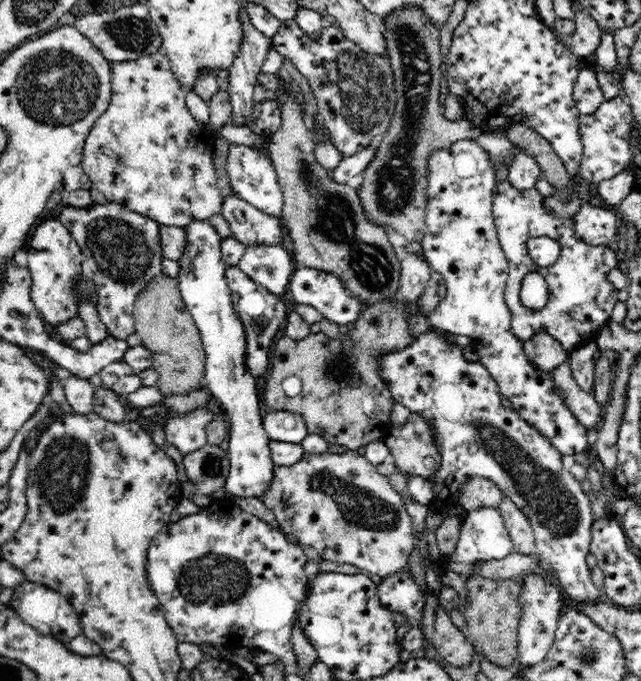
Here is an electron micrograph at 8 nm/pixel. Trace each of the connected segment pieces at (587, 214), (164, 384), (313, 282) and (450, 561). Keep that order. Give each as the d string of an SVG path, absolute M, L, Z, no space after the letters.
M589 203L579 208L572 221L576 235L590 245L613 245L613 238L623 224L617 215L617 208L596 207Z
M166 274L152 277L135 300L133 315L135 333L142 346L150 351L152 371L158 375L156 387L160 395L164 398L186 396L202 388L205 379L203 342L197 324L183 301L177 279Z
M298 267L295 268L290 278L290 294L296 304L307 304L316 308L318 312L322 313L323 318L328 319L338 325L348 324L354 322L355 319L362 313L361 302L351 298L346 287L342 286L338 278L332 274L327 274L322 271L316 271L313 268Z
M480 508L465 512L462 516L459 539L453 553L446 556L445 562L439 566L440 571L452 570L465 581L475 576L471 568L476 560L500 560L513 551L513 544L508 529L504 526L501 513L496 508Z

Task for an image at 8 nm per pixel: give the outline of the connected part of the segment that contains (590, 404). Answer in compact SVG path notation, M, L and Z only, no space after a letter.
M569 360L550 374L554 378L555 388L561 392L565 404L572 410L576 419L588 430L597 429L603 416L603 407L594 399L593 394L578 386L572 377Z

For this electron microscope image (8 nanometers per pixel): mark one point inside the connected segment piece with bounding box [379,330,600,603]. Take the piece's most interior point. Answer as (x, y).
(476, 434)

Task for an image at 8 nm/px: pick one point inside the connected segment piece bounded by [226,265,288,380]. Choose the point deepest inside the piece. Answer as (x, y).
(262, 314)

